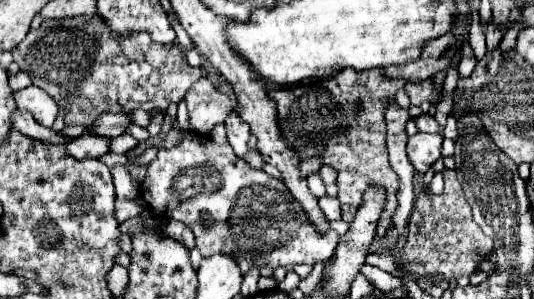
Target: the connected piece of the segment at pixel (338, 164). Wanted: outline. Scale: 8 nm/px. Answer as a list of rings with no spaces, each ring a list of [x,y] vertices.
[[[368,69],[368,71],[340,71],[328,79],[308,79],[302,81],[296,87],[286,87],[286,89],[276,89],[270,91],[268,97],[276,101],[278,109],[278,127],[284,139],[294,147],[296,155],[300,161],[312,159],[312,157],[322,157],[324,165],[330,165],[332,169],[338,171],[338,199],[342,203],[342,219],[352,221],[356,211],[362,205],[364,191],[368,187],[382,187],[386,193],[384,209],[380,215],[380,225],[378,225],[378,235],[382,237],[386,229],[390,227],[390,217],[396,209],[396,193],[400,187],[400,179],[394,173],[394,169],[388,163],[388,147],[386,147],[386,109],[390,105],[396,105],[396,91],[404,87],[404,79],[386,79],[380,75],[380,69]]]

